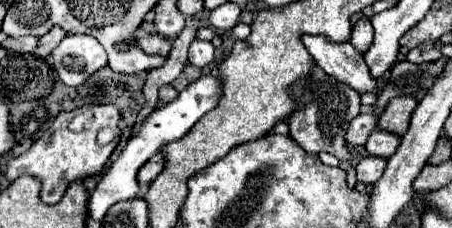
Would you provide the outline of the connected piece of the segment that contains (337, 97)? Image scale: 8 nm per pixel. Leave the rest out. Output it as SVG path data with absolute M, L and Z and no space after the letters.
M314 67L312 71L312 81L308 83L310 91L314 93L314 101L298 111L294 111L288 119L290 125L290 137L308 153L330 153L334 157L338 157L340 161L352 161L352 153L346 147L346 129L350 119L354 119L360 113L360 95L346 87L344 83L338 83L336 79L330 79L330 75L326 75L320 67Z

